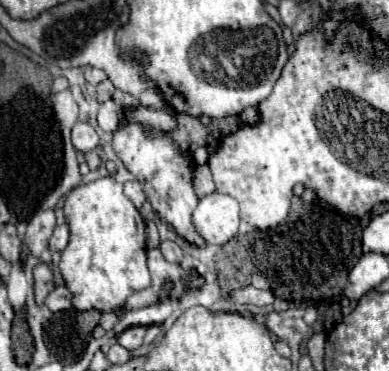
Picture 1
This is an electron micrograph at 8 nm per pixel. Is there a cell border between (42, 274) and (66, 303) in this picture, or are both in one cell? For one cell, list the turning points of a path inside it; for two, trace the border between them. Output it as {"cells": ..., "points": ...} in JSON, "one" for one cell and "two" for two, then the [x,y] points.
{"cells":"two","points":[[45,306],[45,300],[47,299],[47,296],[55,289],[56,285]]}

